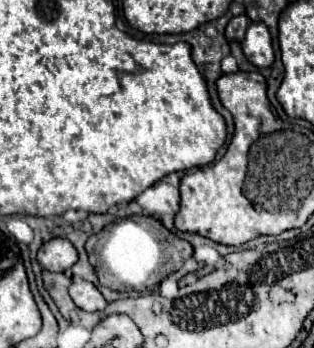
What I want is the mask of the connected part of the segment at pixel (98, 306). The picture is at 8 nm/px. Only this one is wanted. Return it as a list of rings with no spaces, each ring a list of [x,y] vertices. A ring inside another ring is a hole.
[[[73,279],[69,287],[69,295],[73,297],[73,303],[83,311],[101,311],[107,305],[99,289],[93,283],[83,279]]]

